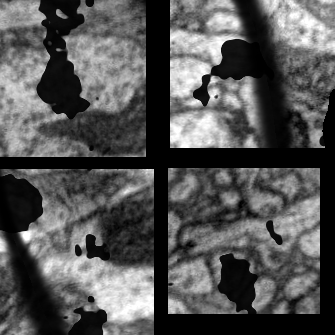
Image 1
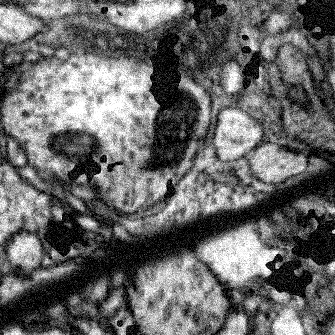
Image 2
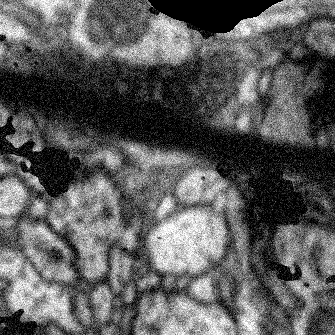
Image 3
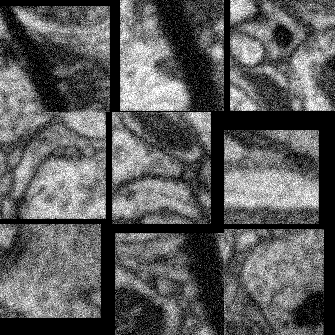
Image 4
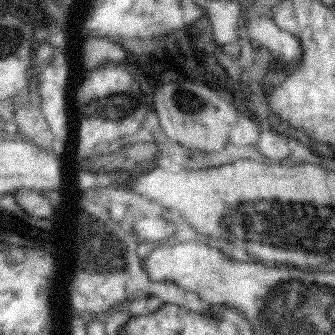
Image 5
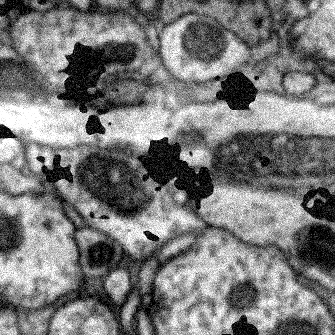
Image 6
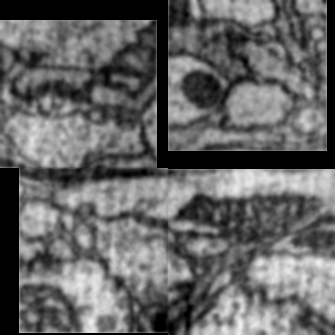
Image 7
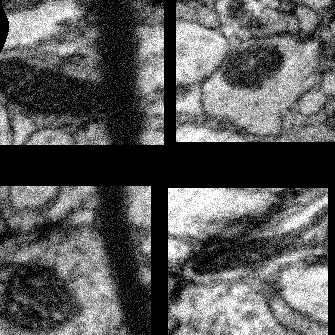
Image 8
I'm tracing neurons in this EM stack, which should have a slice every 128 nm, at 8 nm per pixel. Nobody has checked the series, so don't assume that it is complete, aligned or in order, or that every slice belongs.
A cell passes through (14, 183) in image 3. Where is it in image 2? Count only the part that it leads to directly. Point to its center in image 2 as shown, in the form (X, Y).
(25, 250)

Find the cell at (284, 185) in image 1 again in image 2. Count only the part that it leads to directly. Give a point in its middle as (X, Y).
(90, 225)

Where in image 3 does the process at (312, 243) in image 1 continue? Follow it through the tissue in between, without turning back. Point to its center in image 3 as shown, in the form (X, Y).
(183, 242)

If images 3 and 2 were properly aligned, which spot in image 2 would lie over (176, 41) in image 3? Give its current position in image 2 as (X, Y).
(179, 4)

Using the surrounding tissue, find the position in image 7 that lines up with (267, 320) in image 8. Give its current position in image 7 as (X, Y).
(290, 316)

